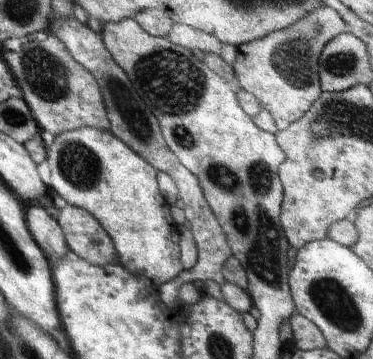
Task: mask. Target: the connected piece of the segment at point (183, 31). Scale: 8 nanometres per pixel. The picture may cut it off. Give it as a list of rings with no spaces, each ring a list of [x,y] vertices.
[[[172,23],[167,39],[169,39],[169,42],[190,51],[195,49],[203,52],[212,52],[217,55],[221,54],[221,46],[223,46],[223,43],[213,35],[184,24]]]

